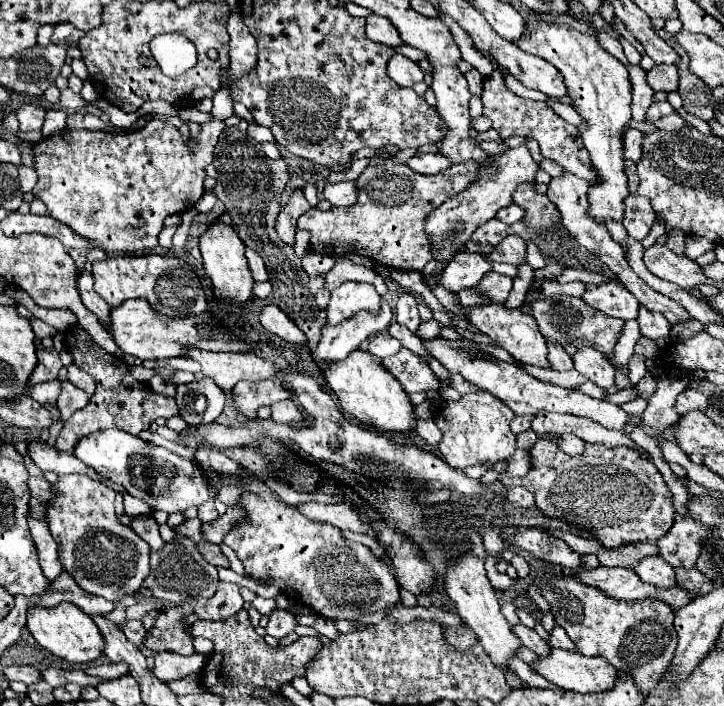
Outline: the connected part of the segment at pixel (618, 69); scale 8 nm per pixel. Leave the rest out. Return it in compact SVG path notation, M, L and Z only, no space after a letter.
M526 10L524 20L526 20L526 32L520 36L516 46L528 54L548 60L560 70L560 74L564 76L568 84L568 94L574 100L574 110L584 118L584 124L578 130L582 134L586 150L590 152L592 166L600 176L600 182L596 186L590 186L590 192L588 192L588 202L590 202L588 214L596 218L598 222L606 218L622 220L624 198L628 196L628 178L624 174L622 134L628 130L628 122L629 128L644 133L658 128L645 121L636 122L633 119L630 121L632 86L630 86L628 70L600 46L600 42L596 40L596 34L576 32L562 24L546 22L542 20L542 12L538 10Z

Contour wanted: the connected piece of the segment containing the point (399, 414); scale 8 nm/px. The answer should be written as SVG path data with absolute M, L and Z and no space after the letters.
M354 350L348 354L348 360L324 362L322 372L332 392L338 396L342 410L356 416L362 424L396 432L410 432L414 428L414 406L406 392L400 388L400 382L382 366L380 358L364 350Z

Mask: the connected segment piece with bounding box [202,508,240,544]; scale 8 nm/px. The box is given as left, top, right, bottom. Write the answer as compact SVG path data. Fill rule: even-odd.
M228 508L228 512L222 518L202 524L202 540L210 542L210 544L220 544L220 540L224 538L224 532L228 532L228 528L232 526L232 520L236 520L236 516L240 516L240 512L236 512L236 508Z

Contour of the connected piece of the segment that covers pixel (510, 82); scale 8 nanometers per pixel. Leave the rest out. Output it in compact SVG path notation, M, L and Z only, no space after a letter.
M504 71L504 79L505 79L506 87L510 91L514 92L516 95L522 98L526 98L534 101L543 101L543 102L545 102L547 99L552 99L568 105L572 104L572 100L568 96L561 99L557 99L557 98L549 97L540 91L526 88L518 80L516 80L510 73L506 71Z

